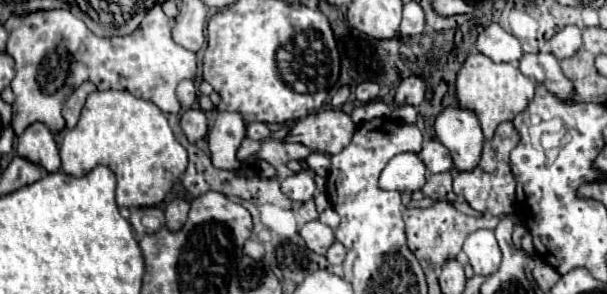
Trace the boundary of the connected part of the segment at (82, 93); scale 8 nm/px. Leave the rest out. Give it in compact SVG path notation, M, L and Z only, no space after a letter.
M85 82L85 84L81 84L71 96L69 96L69 100L65 102L65 106L63 106L63 118L65 118L65 122L67 122L67 130L71 130L71 128L75 128L75 124L77 124L77 120L79 120L79 114L81 114L81 108L83 108L83 104L85 104L85 98L91 94L91 92L95 92L97 88L91 84L91 82Z

